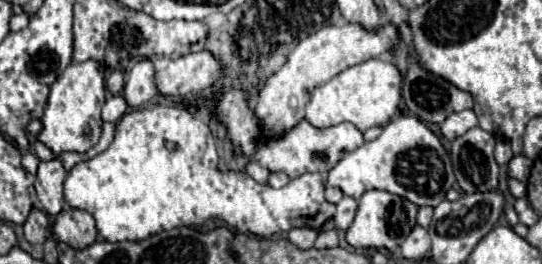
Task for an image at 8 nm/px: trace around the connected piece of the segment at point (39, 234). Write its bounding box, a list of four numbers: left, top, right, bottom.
[23,207,49,245]

